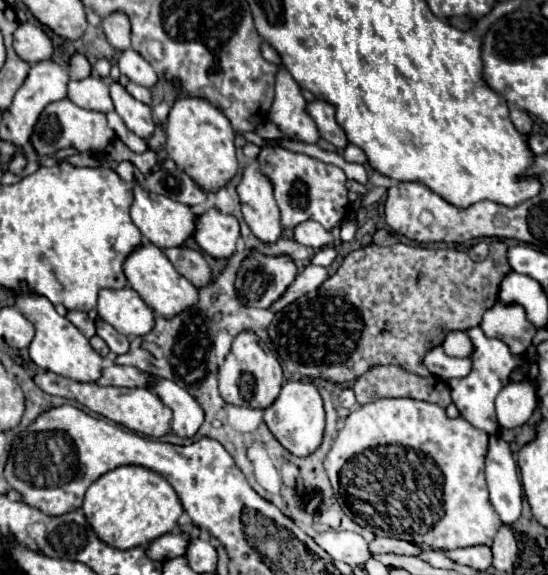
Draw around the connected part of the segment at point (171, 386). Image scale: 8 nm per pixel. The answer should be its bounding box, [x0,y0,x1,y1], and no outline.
[150,379,204,437]

